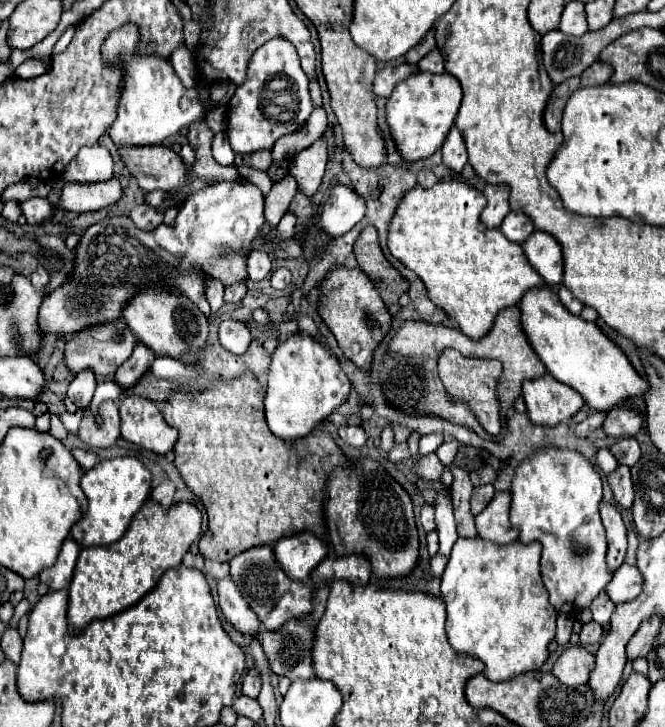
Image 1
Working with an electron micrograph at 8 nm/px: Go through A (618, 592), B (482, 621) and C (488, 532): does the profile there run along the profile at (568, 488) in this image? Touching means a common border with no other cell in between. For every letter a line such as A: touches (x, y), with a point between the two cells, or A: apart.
A: touches (609, 580)
B: touches (540, 571)
C: touches (509, 515)

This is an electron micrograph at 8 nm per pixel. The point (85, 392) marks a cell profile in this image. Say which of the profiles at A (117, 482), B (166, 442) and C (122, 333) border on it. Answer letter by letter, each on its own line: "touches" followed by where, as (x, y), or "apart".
A: apart
B: apart
C: touches (86, 369)

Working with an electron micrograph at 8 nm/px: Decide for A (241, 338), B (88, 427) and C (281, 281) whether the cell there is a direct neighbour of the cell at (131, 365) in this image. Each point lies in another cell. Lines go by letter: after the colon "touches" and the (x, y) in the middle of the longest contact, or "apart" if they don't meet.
A: apart
B: apart
C: apart

